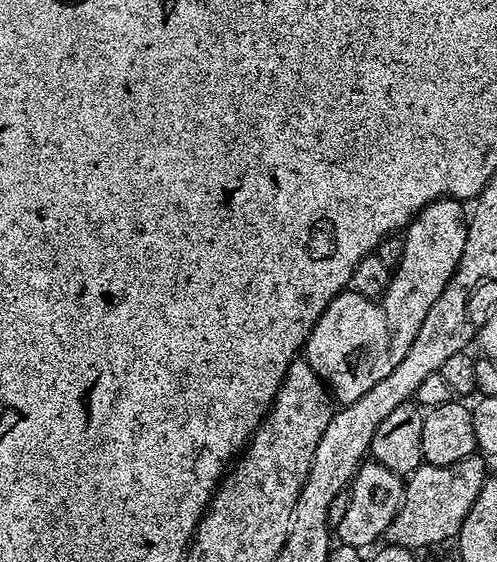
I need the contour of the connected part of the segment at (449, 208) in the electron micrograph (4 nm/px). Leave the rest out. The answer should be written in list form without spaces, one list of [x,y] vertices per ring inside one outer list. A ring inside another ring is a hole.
[[[437,198],[410,221],[404,231],[406,239],[402,242],[402,262],[406,265],[406,274],[395,273],[386,287],[381,300],[366,298],[354,289],[347,288],[332,299],[324,308],[322,315],[314,321],[314,327],[306,337],[304,360],[321,378],[326,389],[330,391],[333,401],[361,403],[362,398],[380,380],[384,380],[408,356],[408,348],[412,348],[412,340],[416,340],[416,332],[420,332],[420,324],[424,324],[424,316],[428,316],[428,308],[440,300],[440,292],[452,280],[456,268],[460,264],[460,256],[464,256],[464,225],[463,203],[453,198]]]

